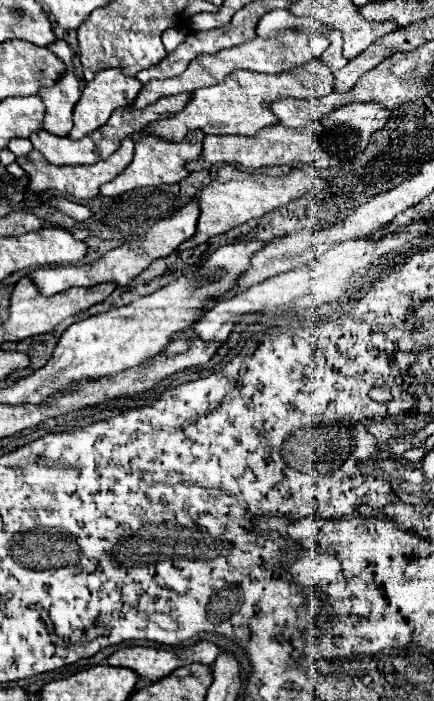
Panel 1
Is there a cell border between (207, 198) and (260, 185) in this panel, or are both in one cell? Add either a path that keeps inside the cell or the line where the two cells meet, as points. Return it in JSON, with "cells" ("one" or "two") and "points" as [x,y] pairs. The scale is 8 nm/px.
{"cells":"one","points":[[236,203]]}

